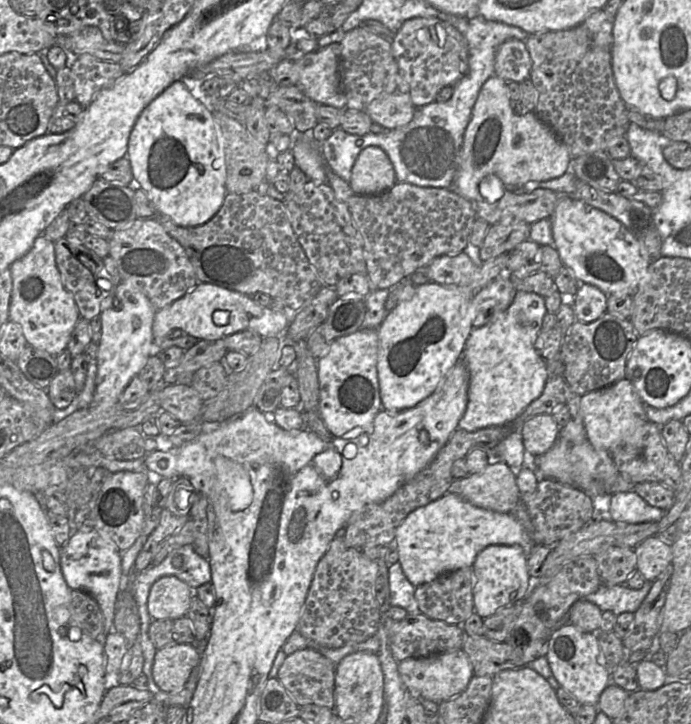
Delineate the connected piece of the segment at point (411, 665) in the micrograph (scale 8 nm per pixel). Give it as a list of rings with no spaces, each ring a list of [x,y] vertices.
[[[463,649],[423,658],[407,658],[399,662],[398,671],[414,698],[424,698],[439,704],[460,695],[474,676],[470,659]]]

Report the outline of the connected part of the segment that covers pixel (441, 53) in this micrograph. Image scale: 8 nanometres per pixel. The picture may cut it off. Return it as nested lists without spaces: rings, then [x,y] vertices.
[[[416,17],[406,20],[394,34],[391,44],[398,67],[398,91],[407,95],[416,108],[434,102],[442,88],[454,86],[468,72],[466,38],[453,25],[438,18]]]

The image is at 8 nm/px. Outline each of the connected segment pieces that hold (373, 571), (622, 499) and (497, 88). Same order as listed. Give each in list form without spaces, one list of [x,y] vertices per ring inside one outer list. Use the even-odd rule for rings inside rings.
[[[335,536],[316,567],[296,630],[304,637],[327,648],[340,648],[348,643],[364,642],[374,636],[378,632],[381,621],[380,606],[375,596],[375,583],[378,576],[377,561],[366,558],[362,550],[348,546],[344,537]]]
[[[627,491],[612,495],[610,514],[614,522],[636,524],[659,521],[664,511],[649,505],[635,491]]]
[[[493,75],[482,85],[473,106],[460,151],[458,172],[450,189],[471,202],[483,201],[488,197],[480,192],[479,186],[489,175],[495,175],[500,180],[505,187],[502,188],[502,191],[520,190],[529,181],[543,182],[562,176],[568,170],[571,159],[567,146],[534,111],[526,112],[523,115],[514,113],[510,105],[507,81]]]

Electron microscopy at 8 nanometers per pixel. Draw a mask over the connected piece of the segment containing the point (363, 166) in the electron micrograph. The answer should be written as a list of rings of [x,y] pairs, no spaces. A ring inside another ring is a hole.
[[[380,147],[365,148],[352,169],[350,186],[357,195],[378,195],[397,182],[394,166]]]

